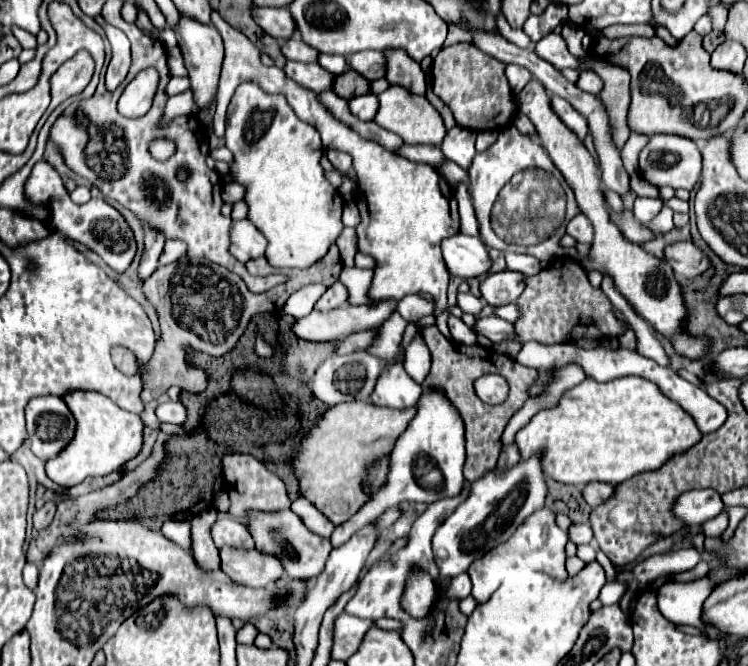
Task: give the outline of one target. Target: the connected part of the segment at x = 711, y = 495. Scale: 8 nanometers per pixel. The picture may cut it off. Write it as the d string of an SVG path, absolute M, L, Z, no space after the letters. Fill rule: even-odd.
M713 488L683 492L673 502L673 516L677 520L683 520L687 528L699 526L711 518L715 518L723 510L723 502L719 500L719 494Z

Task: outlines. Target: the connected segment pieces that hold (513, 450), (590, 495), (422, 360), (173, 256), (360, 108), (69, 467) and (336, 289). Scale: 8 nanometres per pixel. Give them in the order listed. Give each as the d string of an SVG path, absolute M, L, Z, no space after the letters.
M515 444L503 448L501 456L499 456L499 462L497 462L497 468L513 468L513 464L517 464L521 460L519 456L519 450Z
M591 482L583 488L581 492L585 496L585 502L589 506L599 506L601 502L605 502L611 494L613 494L613 484L605 484L605 482Z
M417 326L417 332L409 342L409 348L405 350L405 370L419 384L423 384L425 376L429 376L429 364L431 364L429 348L425 340L421 340L421 332L423 332L423 326Z
M167 240L167 242L165 242L165 248L163 248L161 256L159 256L159 264L161 264L161 266L171 264L171 262L179 260L183 254L185 254L185 244L183 244L183 242Z
M357 96L349 100L349 110L359 118L359 120L373 120L377 112L377 96Z
M89 390L67 392L63 400L75 418L75 436L63 448L63 452L57 454L57 458L45 462L45 474L57 486L69 488L89 476L105 476L113 470L121 470L127 460L139 454L143 440L143 420L137 414L127 412L111 402L107 396Z
M337 282L337 284L329 286L327 292L317 300L315 310L321 310L323 312L323 310L339 308L339 306L345 304L345 300L347 300L347 290L345 290L345 286L341 282Z

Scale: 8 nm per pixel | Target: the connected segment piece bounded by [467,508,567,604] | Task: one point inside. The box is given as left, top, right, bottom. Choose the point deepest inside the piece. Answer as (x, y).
(538, 540)

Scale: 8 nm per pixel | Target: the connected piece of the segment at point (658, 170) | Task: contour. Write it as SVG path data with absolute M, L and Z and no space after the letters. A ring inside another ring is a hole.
M655 134L649 138L647 146L639 154L639 170L641 170L641 176L647 182L655 184L657 188L671 186L675 190L677 188L693 190L701 174L701 154L697 150L697 144L689 138L673 136L673 134Z

